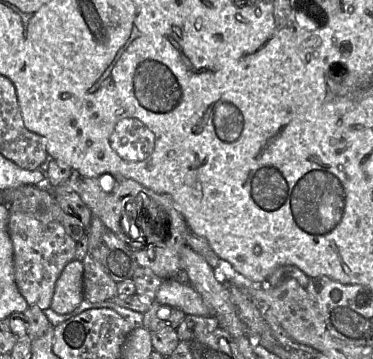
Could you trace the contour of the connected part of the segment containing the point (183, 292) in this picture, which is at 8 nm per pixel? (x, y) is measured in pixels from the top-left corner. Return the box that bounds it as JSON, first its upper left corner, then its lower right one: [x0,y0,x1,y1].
[155,279,210,315]

